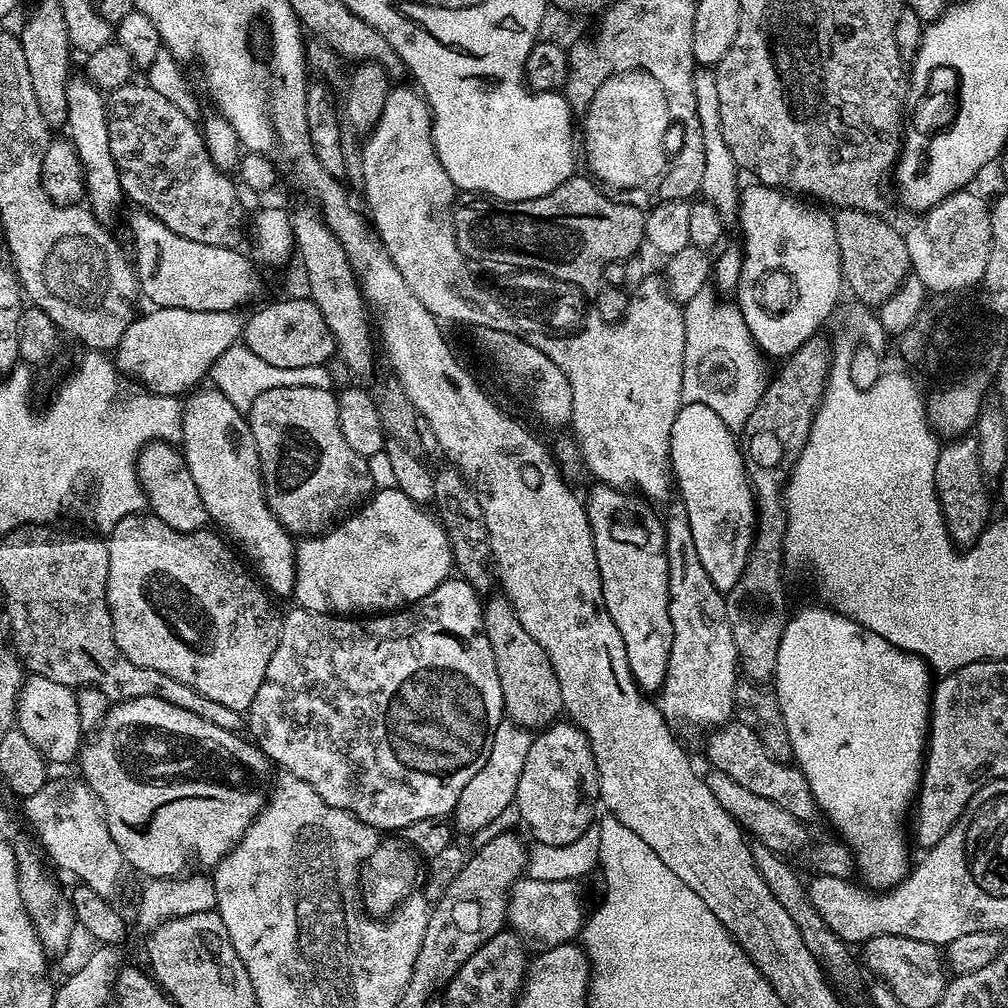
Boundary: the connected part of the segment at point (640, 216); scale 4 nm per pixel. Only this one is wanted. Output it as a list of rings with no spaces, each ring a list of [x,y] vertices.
[[[574,174],[542,198],[493,200],[476,194],[465,199],[465,204],[457,203],[452,221],[460,255],[507,260],[508,267],[517,270],[523,264],[532,265],[535,271],[547,268],[555,272],[555,281],[561,285],[571,281],[583,290],[595,289],[607,263],[628,262],[640,244],[642,248],[645,213],[623,199],[611,200],[607,191],[599,192],[585,176]]]

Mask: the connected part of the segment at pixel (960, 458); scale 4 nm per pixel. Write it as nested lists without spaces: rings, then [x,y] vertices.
[[[952,438],[941,447],[936,459],[936,465],[934,466],[934,486],[938,494],[940,513],[944,515],[944,525],[950,534],[952,543],[957,546],[974,544],[990,523],[990,515],[988,516],[988,492],[990,496],[990,488],[988,490],[987,486],[989,487],[989,485],[986,483],[982,466],[978,462],[978,450],[976,449],[975,439]]]

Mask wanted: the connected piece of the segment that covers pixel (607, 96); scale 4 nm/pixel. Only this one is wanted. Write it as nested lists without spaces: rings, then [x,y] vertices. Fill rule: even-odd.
[[[641,69],[613,74],[599,87],[584,113],[586,160],[593,172],[591,175],[599,183],[624,192],[641,189],[664,174],[668,165],[664,142],[672,119],[665,92],[652,75]]]

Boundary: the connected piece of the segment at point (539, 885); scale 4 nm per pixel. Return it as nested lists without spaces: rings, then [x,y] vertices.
[[[521,878],[508,894],[507,927],[515,932],[529,949],[537,953],[548,952],[554,946],[575,941],[584,926],[586,911],[580,897],[581,885],[575,880],[542,882]]]

